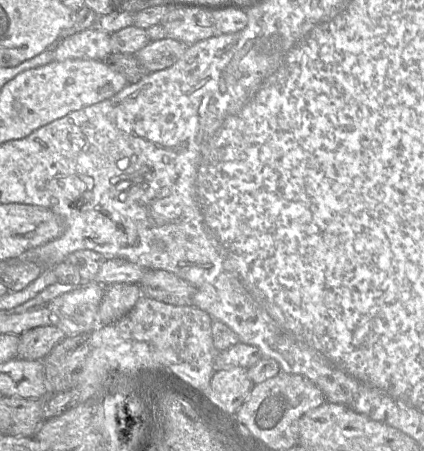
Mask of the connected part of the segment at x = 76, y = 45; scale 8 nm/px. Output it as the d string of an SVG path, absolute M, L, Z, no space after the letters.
M88 28L61 40L54 50L54 61L67 59L106 60L111 53L110 36Z

